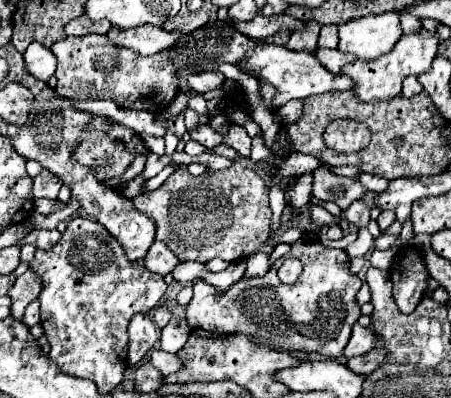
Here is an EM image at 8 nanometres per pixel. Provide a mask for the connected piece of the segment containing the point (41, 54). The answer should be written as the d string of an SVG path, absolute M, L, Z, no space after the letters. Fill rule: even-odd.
M31 44L27 50L25 50L25 66L31 74L35 74L35 78L47 82L53 74L55 74L55 68L57 68L57 58L55 54L45 48L43 44Z

